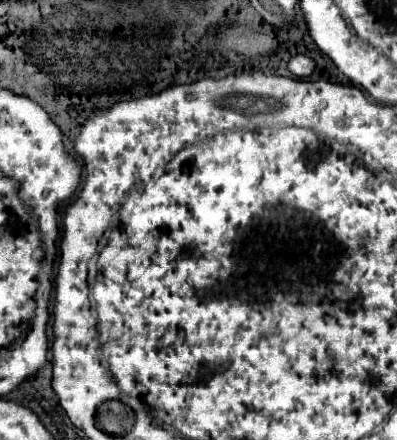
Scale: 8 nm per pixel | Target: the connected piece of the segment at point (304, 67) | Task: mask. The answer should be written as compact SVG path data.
M294 56L288 62L288 70L294 76L310 76L314 72L314 60L308 56Z

